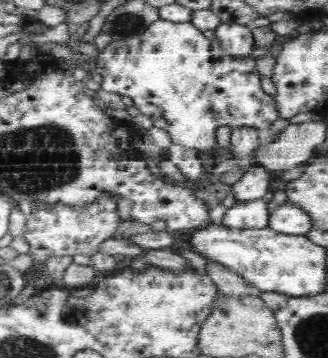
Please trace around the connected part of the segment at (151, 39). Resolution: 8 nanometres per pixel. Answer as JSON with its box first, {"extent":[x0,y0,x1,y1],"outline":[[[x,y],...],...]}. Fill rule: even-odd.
{"extent":[95,16,281,159],"outline":[[[158,16],[141,33],[124,40],[111,40],[103,51],[99,51],[95,64],[97,73],[103,77],[101,89],[129,95],[143,113],[153,115],[153,125],[171,134],[173,143],[195,147],[203,154],[203,159],[216,145],[215,130],[219,126],[267,129],[276,119],[281,119],[275,96],[265,93],[261,86],[255,58],[229,57],[216,37],[205,37],[205,33],[191,22],[176,22]]]}

